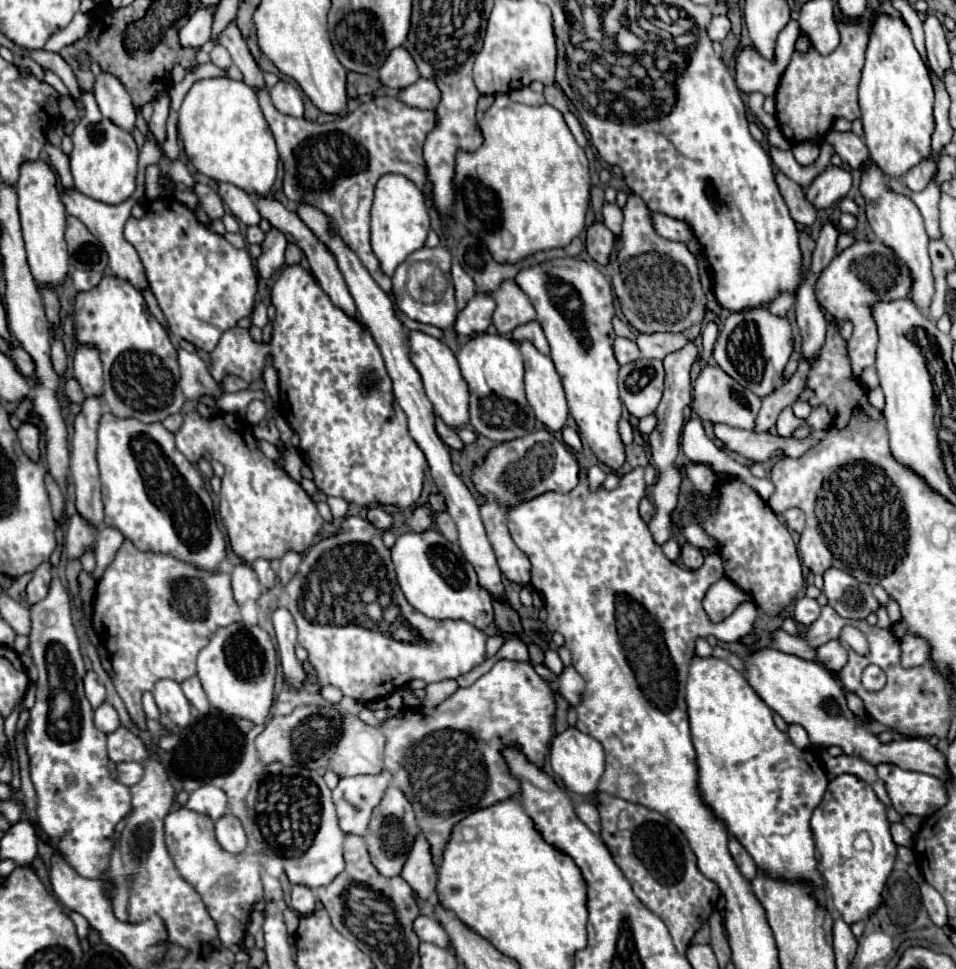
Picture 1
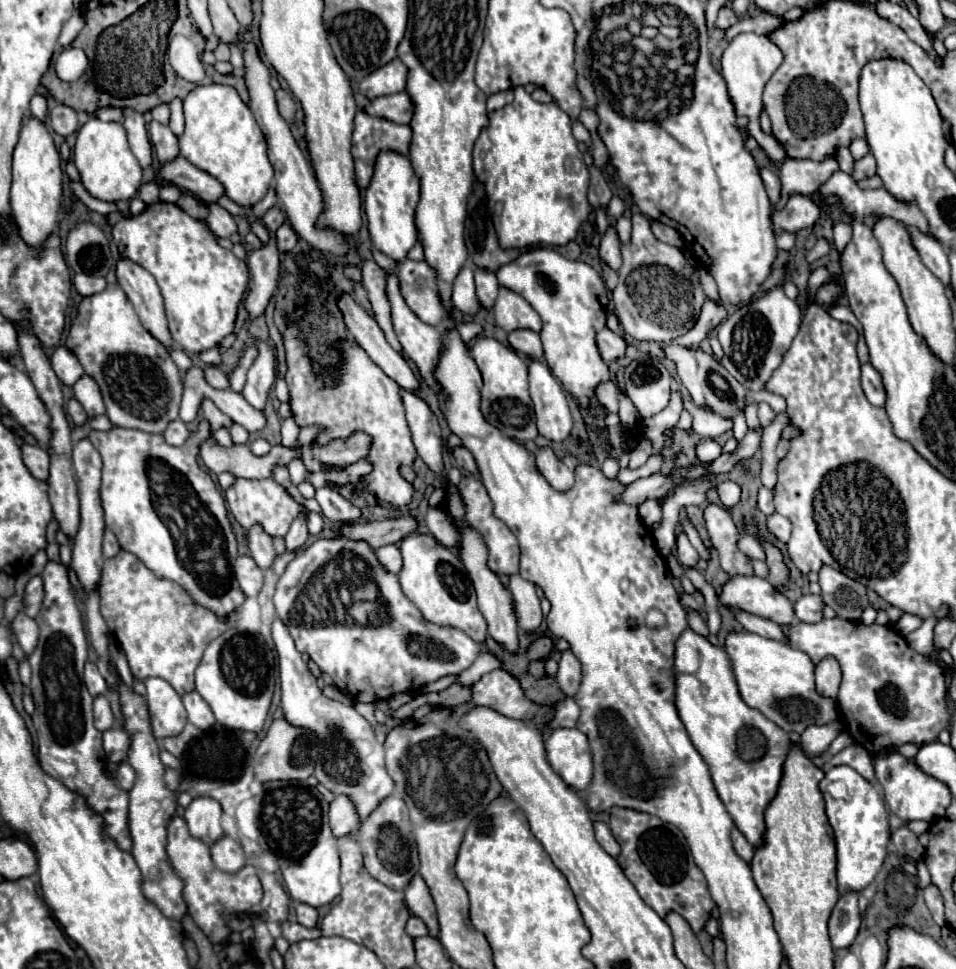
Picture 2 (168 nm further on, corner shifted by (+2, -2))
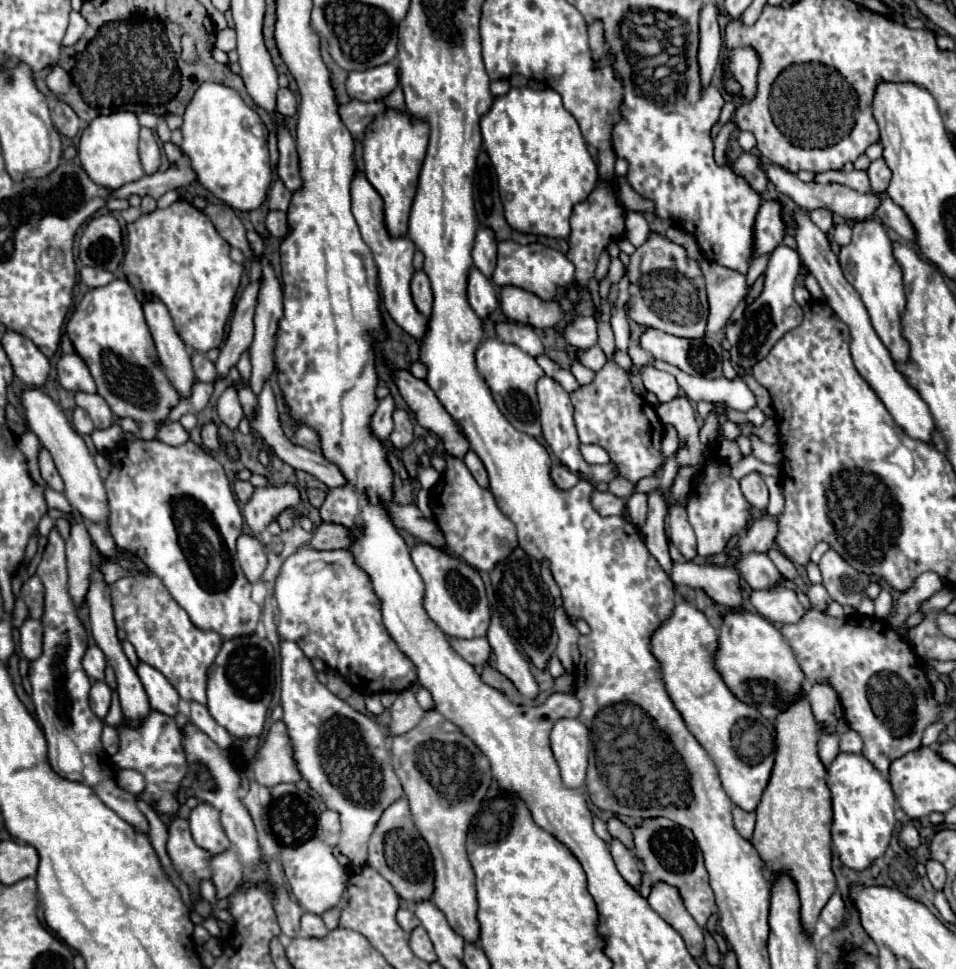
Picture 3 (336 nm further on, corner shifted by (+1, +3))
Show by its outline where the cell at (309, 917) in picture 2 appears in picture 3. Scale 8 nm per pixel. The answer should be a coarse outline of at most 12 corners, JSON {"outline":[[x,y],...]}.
{"outline":[[302,915],[302,933],[306,937],[328,935],[318,915]]}

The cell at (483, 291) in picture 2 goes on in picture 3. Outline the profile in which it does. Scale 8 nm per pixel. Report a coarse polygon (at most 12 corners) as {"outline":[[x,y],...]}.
{"outline":[[490,227],[476,233],[474,265],[492,277],[496,267],[496,235]]}

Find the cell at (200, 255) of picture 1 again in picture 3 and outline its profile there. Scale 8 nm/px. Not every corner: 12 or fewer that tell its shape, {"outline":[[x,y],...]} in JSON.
{"outline":[[192,203],[128,225],[122,271],[188,349],[220,347],[242,265]]}

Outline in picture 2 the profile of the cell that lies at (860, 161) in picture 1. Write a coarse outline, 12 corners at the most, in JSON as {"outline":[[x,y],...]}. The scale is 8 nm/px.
{"outline":[[871,154],[855,160],[853,178],[865,180],[875,174],[875,158]]}

